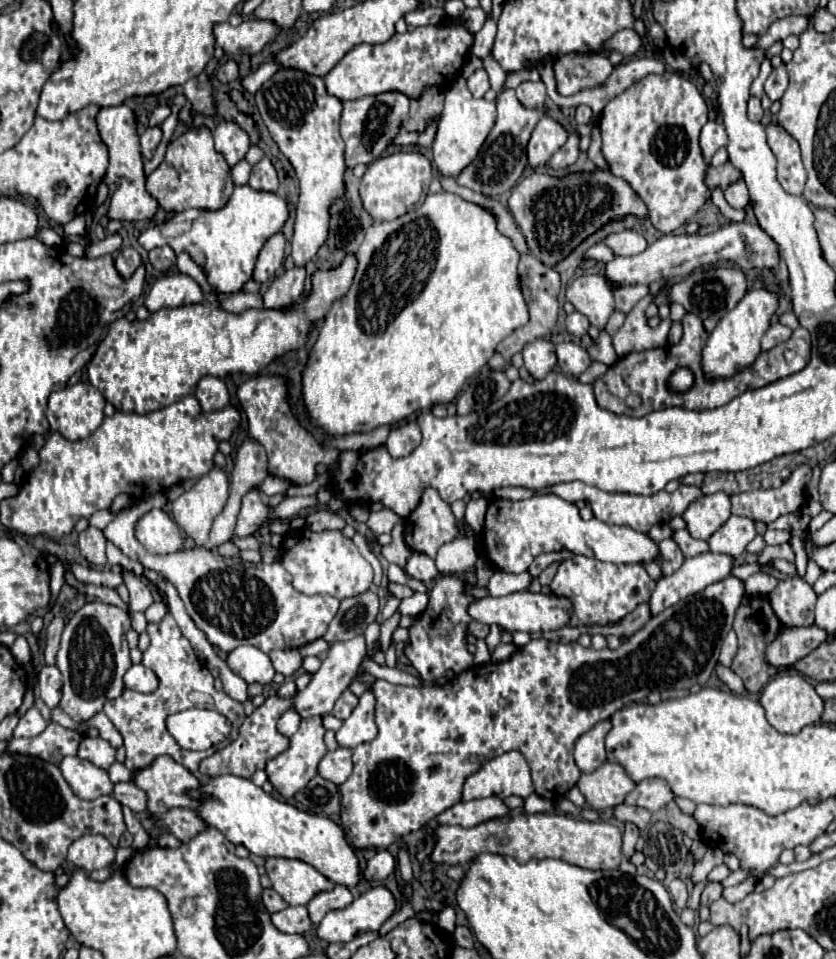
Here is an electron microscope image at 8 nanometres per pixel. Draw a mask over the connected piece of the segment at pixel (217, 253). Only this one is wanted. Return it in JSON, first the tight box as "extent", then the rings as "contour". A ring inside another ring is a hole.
{"extent":[138,184,290,294],"contour":[[[244,184],[244,186],[236,186],[234,188],[234,194],[232,194],[230,202],[222,210],[216,210],[216,212],[210,212],[210,210],[194,210],[194,208],[184,210],[180,214],[174,214],[170,220],[144,230],[140,234],[140,238],[138,238],[138,242],[146,250],[152,250],[154,246],[168,244],[168,246],[174,248],[176,254],[188,252],[192,256],[192,260],[196,260],[196,264],[200,264],[200,268],[204,268],[204,274],[208,276],[208,282],[210,282],[212,292],[230,294],[230,292],[238,292],[242,288],[242,284],[252,278],[252,270],[254,270],[256,256],[258,256],[260,248],[264,246],[264,242],[270,236],[274,236],[276,232],[282,230],[282,226],[288,220],[288,216],[290,216],[288,214],[288,202],[286,202],[284,196],[274,194],[274,192],[254,190],[248,184]],[[164,232],[180,232],[180,234],[176,234],[176,236],[170,238],[170,236],[164,236]]]}

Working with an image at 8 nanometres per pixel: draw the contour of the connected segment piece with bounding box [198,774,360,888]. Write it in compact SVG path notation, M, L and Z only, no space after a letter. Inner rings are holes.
M216 776L202 786L204 792L212 796L210 802L204 802L198 808L200 818L218 828L232 844L246 846L256 856L280 856L280 858L298 858L314 866L334 884L344 884L348 888L360 882L360 862L346 840L342 828L326 816L308 814L292 804L280 802L266 794L252 780L238 776Z

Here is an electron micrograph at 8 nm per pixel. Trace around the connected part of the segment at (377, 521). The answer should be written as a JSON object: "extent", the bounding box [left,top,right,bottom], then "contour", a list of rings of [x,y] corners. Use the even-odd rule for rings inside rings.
{"extent":[368,508,402,536],"contour":[[[382,508],[378,512],[372,512],[370,518],[368,518],[368,528],[378,536],[378,534],[384,534],[384,532],[392,532],[392,528],[400,522],[402,518],[390,510],[390,508]]]}

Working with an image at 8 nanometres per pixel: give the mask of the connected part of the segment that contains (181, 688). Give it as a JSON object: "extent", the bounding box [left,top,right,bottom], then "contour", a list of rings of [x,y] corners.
{"extent":[104,614,246,772],"contour":[[[166,614],[160,622],[152,624],[148,622],[146,632],[150,636],[150,648],[144,652],[142,664],[160,676],[160,686],[152,694],[140,694],[140,692],[124,692],[116,700],[108,700],[104,706],[104,714],[112,720],[116,730],[124,738],[124,748],[126,748],[126,768],[146,768],[154,762],[158,756],[170,756],[178,764],[186,766],[190,772],[198,770],[198,764],[202,758],[210,756],[214,750],[204,750],[204,752],[192,752],[192,750],[182,750],[178,742],[168,734],[166,730],[166,718],[174,712],[182,712],[188,708],[194,708],[194,702],[190,702],[192,692],[202,692],[212,696],[214,710],[218,710],[222,716],[226,716],[232,722],[232,732],[228,740],[234,740],[238,736],[238,728],[244,722],[246,714],[244,708],[238,700],[232,700],[224,692],[216,692],[214,688],[214,678],[210,670],[196,658],[190,642],[180,634],[180,628],[176,626],[172,614]]]}

